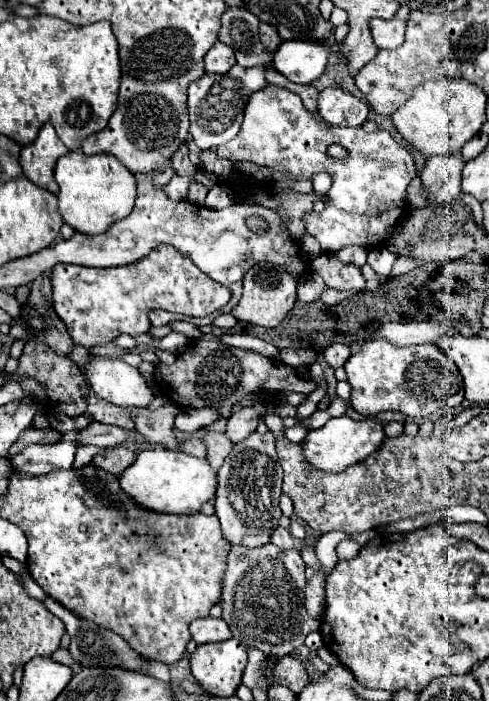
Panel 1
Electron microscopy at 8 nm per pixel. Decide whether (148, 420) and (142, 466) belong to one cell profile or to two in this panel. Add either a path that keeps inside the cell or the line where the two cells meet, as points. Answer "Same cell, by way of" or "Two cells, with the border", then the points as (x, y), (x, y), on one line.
Two cells, with the border (157, 445), (164, 447), (166, 450), (180, 452)

